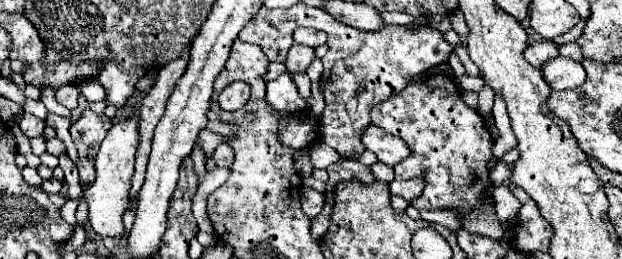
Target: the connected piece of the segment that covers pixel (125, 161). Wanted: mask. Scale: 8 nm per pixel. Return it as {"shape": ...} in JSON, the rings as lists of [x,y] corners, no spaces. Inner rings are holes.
{"shape":[[[131,114],[129,118],[117,122],[111,126],[107,132],[105,140],[101,142],[101,148],[95,158],[95,170],[97,170],[97,180],[89,190],[85,190],[85,198],[89,202],[89,222],[93,230],[99,236],[121,236],[125,232],[123,228],[123,212],[127,208],[127,192],[131,186],[131,176],[133,176],[133,166],[135,166],[135,152],[139,146],[139,116]]]}

